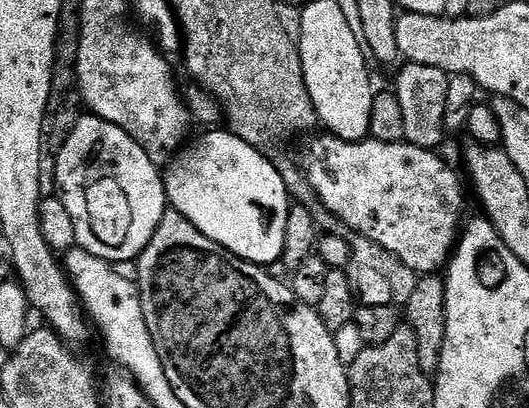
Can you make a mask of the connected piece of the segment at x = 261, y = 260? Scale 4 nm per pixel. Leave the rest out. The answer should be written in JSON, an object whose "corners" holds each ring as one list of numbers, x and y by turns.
{"corners":[[208,129,208,134,201,135,199,139,196,137,190,144,184,145,166,163,167,172,162,175,166,201,179,213,180,218,191,222,196,230,200,230,206,238,224,250,256,266,271,268,274,262,276,264,282,259,286,248,286,226,293,207,292,195,283,183,280,167,274,166,266,158,266,153,250,146,246,140,239,138,238,133,231,131,230,134,221,129]]}

